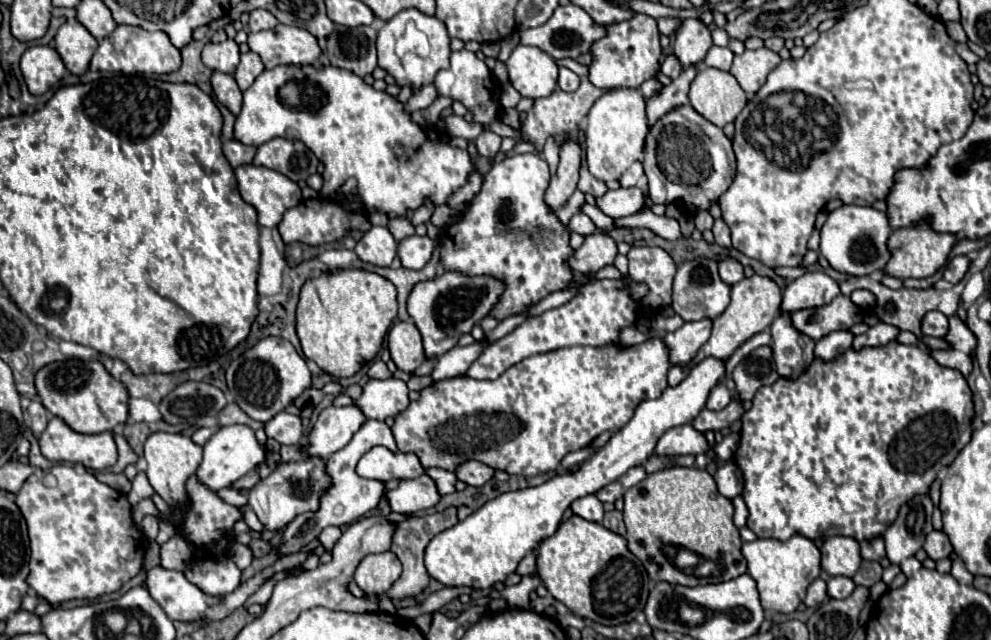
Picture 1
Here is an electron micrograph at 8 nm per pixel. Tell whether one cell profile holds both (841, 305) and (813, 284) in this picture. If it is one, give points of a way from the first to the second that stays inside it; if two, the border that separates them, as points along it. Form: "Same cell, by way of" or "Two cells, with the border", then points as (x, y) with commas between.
Two cells, with the border (790, 314), (802, 311), (803, 309), (821, 308), (823, 305), (831, 303), (837, 295), (842, 294)

